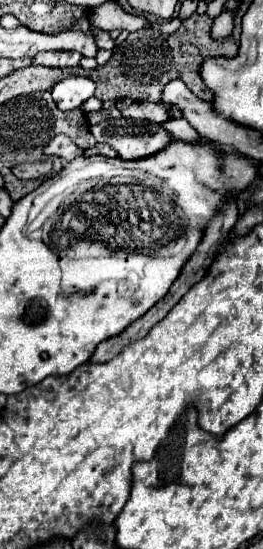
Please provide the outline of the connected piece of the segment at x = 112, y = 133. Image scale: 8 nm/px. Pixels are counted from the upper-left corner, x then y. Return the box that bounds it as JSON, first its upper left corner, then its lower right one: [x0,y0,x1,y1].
[92,119,170,159]

